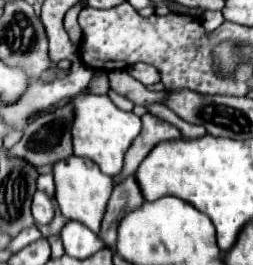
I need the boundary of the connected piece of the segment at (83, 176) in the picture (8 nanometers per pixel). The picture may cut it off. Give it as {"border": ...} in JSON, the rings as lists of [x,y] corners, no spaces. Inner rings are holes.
{"border":[[[70,155],[68,159],[54,163],[52,175],[54,175],[54,183],[56,183],[54,201],[58,203],[58,209],[62,211],[62,215],[72,221],[84,223],[94,233],[100,231],[100,221],[104,215],[106,203],[110,199],[110,193],[112,193],[112,179],[108,175],[104,175],[96,167],[96,163],[92,163],[90,159],[82,159],[76,155]]]}

